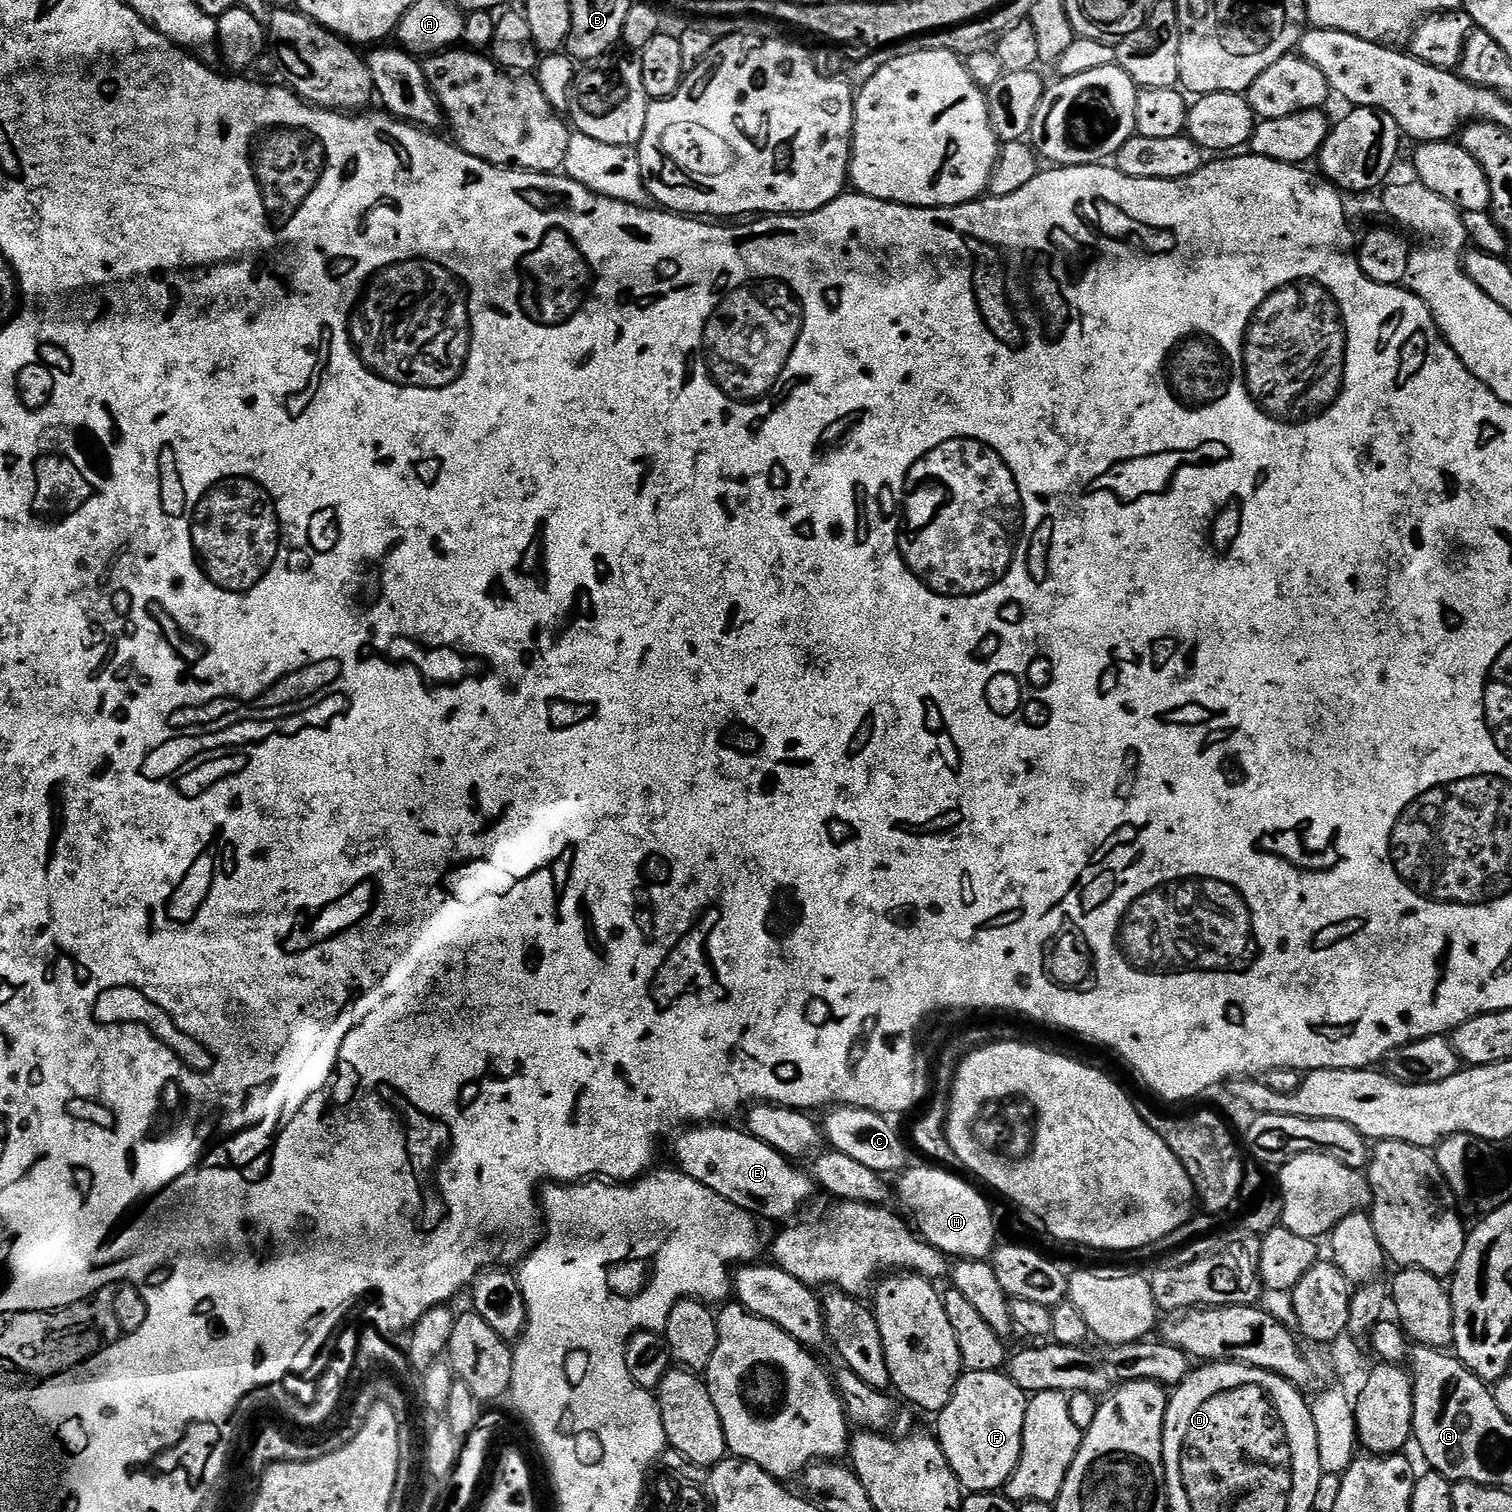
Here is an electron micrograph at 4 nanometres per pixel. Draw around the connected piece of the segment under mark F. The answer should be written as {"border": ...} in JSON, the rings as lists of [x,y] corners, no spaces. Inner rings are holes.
{"border":[[[1003,1371],[978,1372],[969,1375],[956,1401],[943,1413],[944,1437],[954,1458],[954,1466],[958,1466],[962,1478],[973,1493],[999,1493],[1016,1473],[1022,1454],[1022,1434],[1026,1426],[1029,1399],[1029,1393],[1023,1392]]]}

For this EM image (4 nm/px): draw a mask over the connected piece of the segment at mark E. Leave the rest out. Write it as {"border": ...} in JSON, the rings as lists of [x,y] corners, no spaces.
{"border":[[[744,1122],[698,1124],[673,1142],[672,1158],[673,1167],[714,1186],[722,1194],[734,1198],[734,1202],[764,1218],[796,1216],[812,1200],[813,1185],[798,1173],[791,1172],[777,1148]]]}

